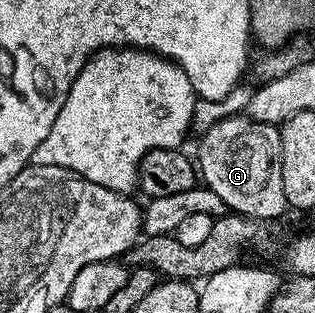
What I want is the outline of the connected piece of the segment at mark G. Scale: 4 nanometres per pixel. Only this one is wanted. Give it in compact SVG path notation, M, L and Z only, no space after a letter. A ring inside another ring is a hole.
M248 116L240 117L225 118L202 136L201 147L196 154L200 177L232 213L262 220L277 218L289 206L283 192L281 131L266 122L256 122Z

